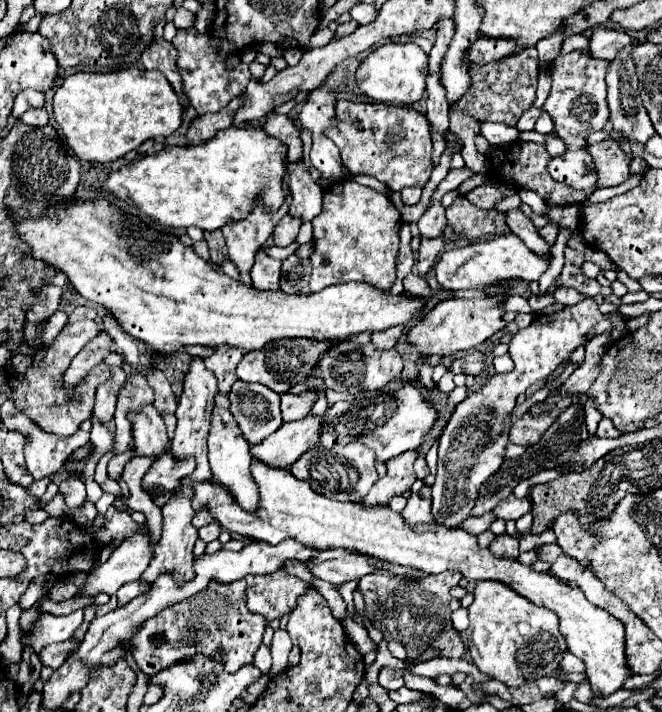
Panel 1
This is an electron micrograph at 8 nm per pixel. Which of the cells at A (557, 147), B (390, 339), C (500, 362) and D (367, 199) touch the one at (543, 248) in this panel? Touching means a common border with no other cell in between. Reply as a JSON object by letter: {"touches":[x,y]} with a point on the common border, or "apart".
{"A":"apart","B":"apart","C":"apart","D":"apart"}

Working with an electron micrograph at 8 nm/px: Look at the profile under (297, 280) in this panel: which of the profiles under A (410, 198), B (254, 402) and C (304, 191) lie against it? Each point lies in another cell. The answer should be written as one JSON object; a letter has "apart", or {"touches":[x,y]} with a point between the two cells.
{"A":"apart","B":"apart","C":"apart"}

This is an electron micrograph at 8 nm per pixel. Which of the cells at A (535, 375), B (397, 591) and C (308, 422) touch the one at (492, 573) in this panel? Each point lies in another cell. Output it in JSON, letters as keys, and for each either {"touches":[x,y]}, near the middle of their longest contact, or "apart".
{"A":{"touches":[446,526]},"B":{"touches":[446,570]},"C":{"touches":[269,464]}}

